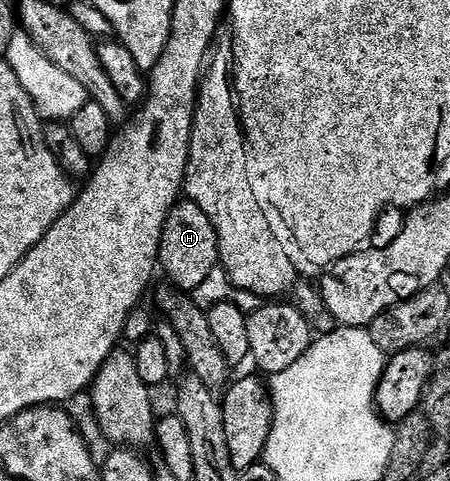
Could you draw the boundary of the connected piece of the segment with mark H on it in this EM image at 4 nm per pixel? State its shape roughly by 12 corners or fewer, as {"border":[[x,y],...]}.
{"border":[[179,201],[158,250],[161,270],[194,293],[219,266],[200,205]]}

